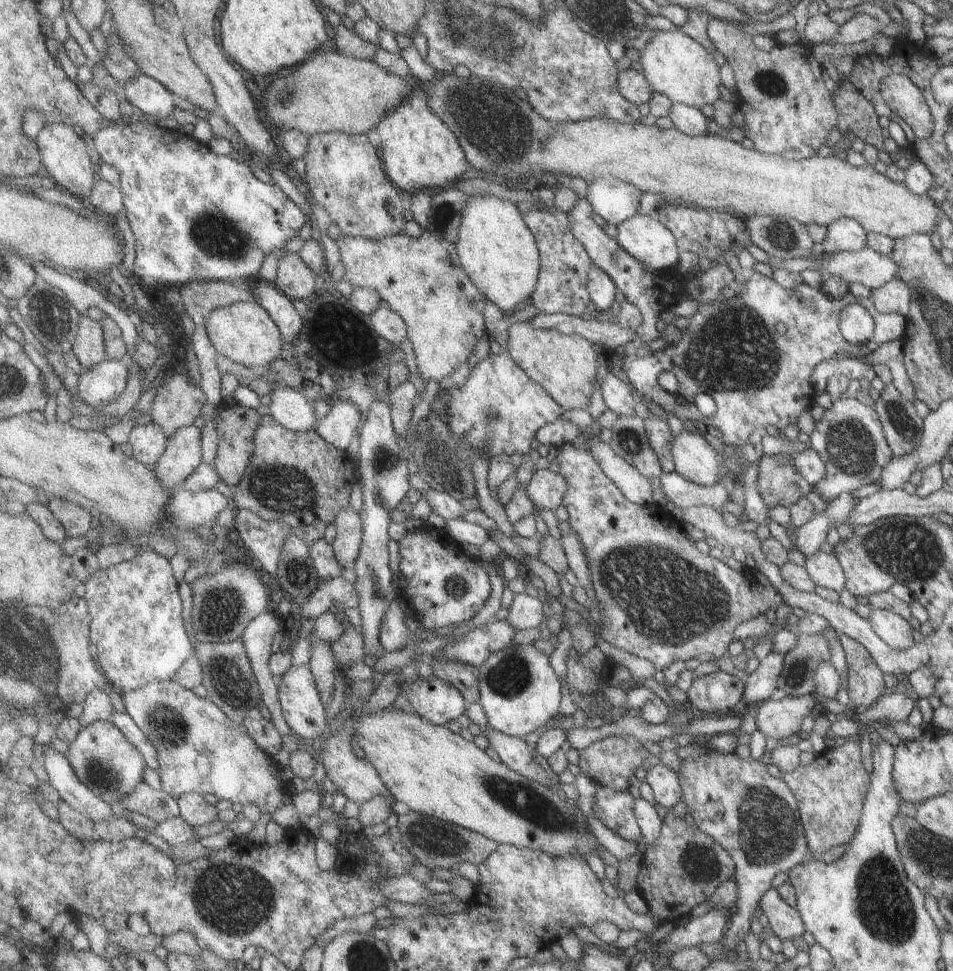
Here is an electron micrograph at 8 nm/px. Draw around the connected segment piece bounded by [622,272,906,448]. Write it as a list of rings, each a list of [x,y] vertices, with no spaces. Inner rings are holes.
[[[749,272],[749,280],[745,283],[745,288],[742,291],[737,291],[736,293],[737,294],[734,298],[727,300],[719,298],[715,301],[707,301],[706,303],[703,303],[701,300],[696,299],[701,303],[700,310],[694,316],[692,316],[692,318],[689,319],[689,326],[687,327],[687,329],[685,329],[682,338],[680,339],[680,341],[677,342],[677,344],[669,344],[663,350],[651,353],[650,355],[637,356],[634,355],[631,351],[622,352],[623,357],[625,357],[623,358],[624,373],[628,377],[630,384],[636,390],[637,394],[642,395],[649,401],[653,400],[653,403],[659,404],[659,406],[663,406],[663,408],[667,410],[667,413],[673,412],[675,416],[679,416],[679,418],[683,418],[683,420],[689,420],[689,418],[697,418],[699,422],[704,423],[706,426],[709,426],[709,428],[717,428],[717,430],[719,430],[722,434],[721,440],[725,444],[735,444],[736,446],[741,446],[743,448],[743,446],[747,444],[749,437],[751,437],[752,434],[761,427],[775,426],[778,430],[784,430],[787,424],[795,423],[795,420],[797,420],[797,416],[799,416],[799,414],[801,414],[801,412],[803,412],[803,410],[805,410],[805,408],[807,408],[807,406],[811,404],[811,398],[813,398],[815,395],[811,394],[811,392],[814,392],[814,390],[811,390],[810,374],[811,372],[813,372],[813,368],[815,368],[815,366],[817,366],[817,364],[819,364],[822,360],[835,360],[845,358],[856,359],[857,357],[863,356],[864,354],[869,354],[869,352],[875,350],[875,348],[877,348],[880,344],[886,343],[890,340],[895,340],[899,338],[902,339],[904,336],[906,317],[900,316],[895,313],[877,312],[877,310],[875,310],[875,307],[871,304],[869,297],[855,297],[851,295],[849,291],[847,291],[847,293],[844,293],[842,296],[839,296],[839,298],[827,298],[825,297],[825,295],[823,295],[821,291],[817,291],[805,283],[801,285],[796,285],[794,288],[791,289],[785,289],[783,288],[783,286],[781,286],[781,284],[779,284],[779,282],[776,282],[773,278],[769,278],[757,272]],[[849,304],[861,305],[863,308],[865,308],[865,310],[869,313],[869,316],[871,316],[872,318],[872,333],[867,342],[861,344],[848,343],[838,331],[839,311],[845,305]],[[779,323],[785,323],[785,334],[781,334],[776,329],[777,324]],[[665,370],[672,372],[679,382],[679,388],[677,389],[676,393],[671,394],[671,392],[667,392],[667,390],[664,390],[659,385],[659,376],[661,376],[661,374],[663,374]],[[701,392],[709,394],[716,404],[716,411],[710,417],[706,417],[705,415],[701,414],[701,412],[699,412],[695,405],[692,404],[693,398],[695,398],[697,394],[701,394]],[[679,396],[682,396],[685,399],[684,404],[679,404],[679,402],[677,402],[677,398],[679,398]]]

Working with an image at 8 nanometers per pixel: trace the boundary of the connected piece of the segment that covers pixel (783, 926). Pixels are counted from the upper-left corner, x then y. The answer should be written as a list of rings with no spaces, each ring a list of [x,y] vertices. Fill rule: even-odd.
[[[769,889],[761,897],[760,908],[768,917],[769,926],[774,934],[782,940],[785,940],[785,938],[790,939],[792,936],[799,936],[804,933],[804,926],[796,908],[794,906],[790,907],[783,900],[778,890]]]

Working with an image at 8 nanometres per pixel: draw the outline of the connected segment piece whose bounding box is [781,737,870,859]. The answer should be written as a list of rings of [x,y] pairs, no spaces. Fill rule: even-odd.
[[[846,737],[844,744],[824,748],[809,764],[799,764],[792,771],[781,774],[797,799],[805,838],[816,859],[827,849],[847,844],[855,834],[870,781],[859,758],[859,745]]]

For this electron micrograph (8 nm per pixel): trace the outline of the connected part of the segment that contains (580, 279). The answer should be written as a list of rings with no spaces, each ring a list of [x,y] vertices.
[[[520,205],[522,217],[532,230],[540,250],[540,284],[532,294],[531,303],[544,313],[567,313],[581,316],[592,297],[588,289],[590,271],[594,262],[585,245],[571,230],[570,218],[565,211],[550,212],[542,206]]]

